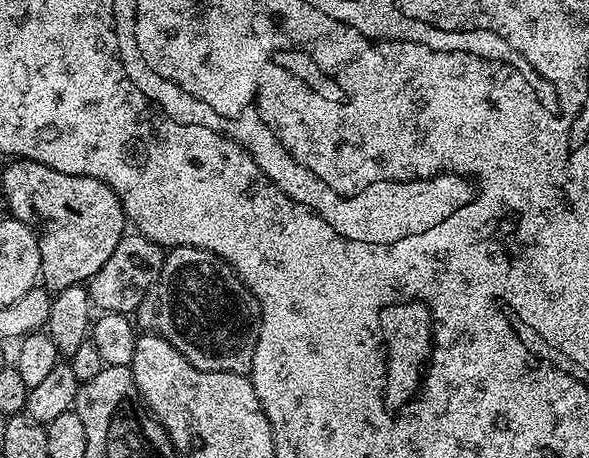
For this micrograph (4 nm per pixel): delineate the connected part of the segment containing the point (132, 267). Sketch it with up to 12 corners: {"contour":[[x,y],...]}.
{"contour":[[124,234],[89,281],[100,313],[134,313],[164,249]]}

